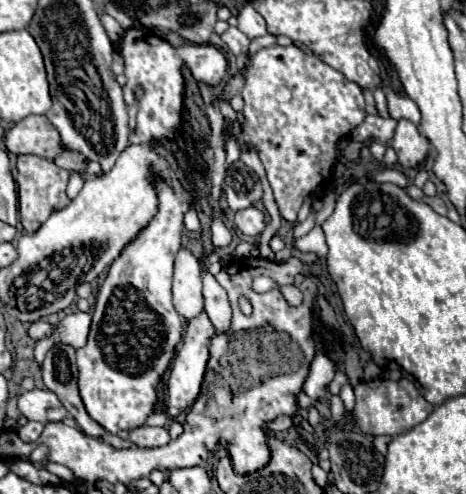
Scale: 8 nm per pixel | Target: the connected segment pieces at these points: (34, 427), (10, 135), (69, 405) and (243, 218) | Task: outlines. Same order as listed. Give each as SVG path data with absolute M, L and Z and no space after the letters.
M28 421L24 427L18 429L18 435L20 435L22 441L30 443L30 441L38 439L38 435L42 433L42 429L44 429L44 423L40 423L40 421Z
M32 115L16 123L12 129L6 131L4 145L8 153L32 153L44 159L54 159L66 149L60 141L58 129L48 121L46 115Z
M58 345L50 353L46 353L46 359L42 363L42 381L44 385L56 393L56 397L62 401L66 411L76 419L78 427L92 437L104 435L104 427L92 421L92 417L86 413L84 403L78 393L76 385L78 367L76 367L76 355L72 347Z
M248 207L248 209L236 211L234 223L236 223L236 227L238 227L238 229L248 237L248 239L260 235L260 233L264 231L264 227L266 227L262 211L256 209L256 207Z

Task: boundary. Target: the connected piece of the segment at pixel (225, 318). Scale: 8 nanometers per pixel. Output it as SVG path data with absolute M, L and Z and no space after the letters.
M202 267L202 279L204 279L204 303L206 303L206 315L212 321L216 331L226 331L230 327L230 303L220 287L220 283L214 279L214 275Z

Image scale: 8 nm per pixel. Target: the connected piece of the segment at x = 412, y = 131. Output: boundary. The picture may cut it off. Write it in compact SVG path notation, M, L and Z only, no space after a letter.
M406 119L398 121L398 127L394 133L394 139L390 141L390 147L396 151L398 163L404 169L418 167L426 159L428 149L430 149L428 139L420 137L418 127Z

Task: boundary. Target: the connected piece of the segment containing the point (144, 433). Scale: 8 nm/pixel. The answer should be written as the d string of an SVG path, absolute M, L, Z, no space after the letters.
M136 427L128 433L128 441L136 447L162 447L170 443L170 435L164 427Z

